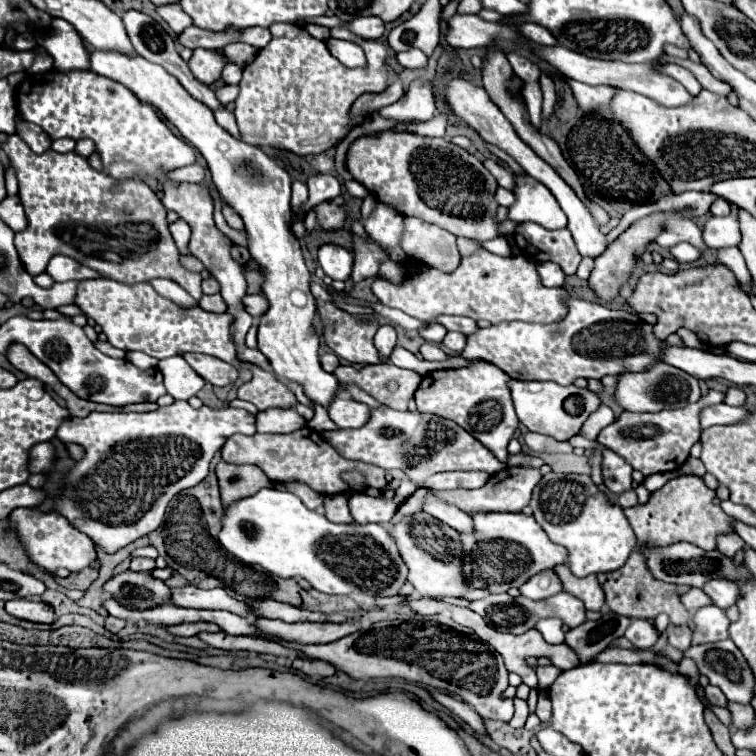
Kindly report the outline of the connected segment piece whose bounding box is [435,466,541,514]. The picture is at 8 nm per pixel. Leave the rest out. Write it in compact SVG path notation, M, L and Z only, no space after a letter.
M507 466L499 470L499 474L491 474L487 484L477 490L445 490L445 492L435 492L439 498L445 502L451 502L459 506L467 514L475 512L521 512L523 506L529 504L533 488L539 484L541 472L539 468L523 468L523 466Z

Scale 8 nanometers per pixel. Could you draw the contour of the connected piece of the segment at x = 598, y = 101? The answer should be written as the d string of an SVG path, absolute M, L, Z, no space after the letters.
M569 80L569 86L573 88L573 94L579 102L579 106L583 106L583 110L603 110L605 106L609 106L611 98L615 96L615 88L609 86L587 86L587 84L579 84L575 80Z

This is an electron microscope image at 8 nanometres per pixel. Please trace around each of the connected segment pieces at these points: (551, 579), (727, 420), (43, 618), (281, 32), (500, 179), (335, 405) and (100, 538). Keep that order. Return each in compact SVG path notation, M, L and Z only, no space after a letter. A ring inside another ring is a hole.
M547 570L547 572L541 572L541 574L533 576L527 584L523 584L519 588L519 592L529 600L543 600L543 598L559 594L561 586L559 586L557 574L553 570Z
M727 404L707 406L699 412L701 429L717 426L717 424L735 424L735 422L741 422L747 414L749 412L745 408L735 408L735 406L727 406Z
M15 598L5 602L5 610L21 620L29 622L39 622L39 624L53 624L55 614L53 608L45 602L35 602L35 600L25 600L25 598Z
M273 24L271 28L271 42L257 52L255 60L243 68L243 78L239 82L239 96L235 100L235 116L241 132L241 140L251 146L271 146L277 150L287 150L299 156L307 154L321 154L333 146L337 146L355 126L365 122L365 116L353 116L351 106L353 102L367 94L379 94L387 88L387 48L379 40L367 40L356 36L349 30L341 27L330 29L330 37L354 42L363 47L367 66L365 68L347 68L337 58L333 58L325 46L325 42L309 36L303 26L297 24Z
M485 160L483 164L485 164L485 168L493 174L493 178L497 180L497 184L499 184L499 186L509 188L509 190L511 190L511 186L513 186L515 182L513 182L513 174L511 174L509 170L505 170L503 166L499 166L495 160Z
M335 398L327 406L329 418L339 426L339 428L359 428L363 422L367 422L367 414L371 412L367 404L357 402L357 400L347 400L347 398Z
M179 400L155 412L91 412L85 418L67 418L59 426L57 438L61 442L79 444L85 450L85 454L67 472L65 486L55 498L55 512L65 516L71 522L71 526L75 526L79 532L87 534L97 548L101 548L107 554L115 554L117 550L129 546L141 536L151 534L163 524L165 510L171 498L181 490L193 488L201 480L205 480L205 476L209 474L211 458L215 456L217 450L223 448L225 440L231 434L247 434L247 436L255 434L255 416L239 408L213 410L209 406L203 406L195 410L187 402ZM109 500L111 504L107 508L111 514L105 514L99 510L99 502L109 502Z

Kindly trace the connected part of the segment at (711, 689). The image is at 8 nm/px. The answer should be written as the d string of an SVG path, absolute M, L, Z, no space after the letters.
M707 686L703 692L705 692L705 698L707 698L711 704L717 704L717 706L723 706L723 708L725 708L727 698L725 698L725 694L723 694L717 686Z

